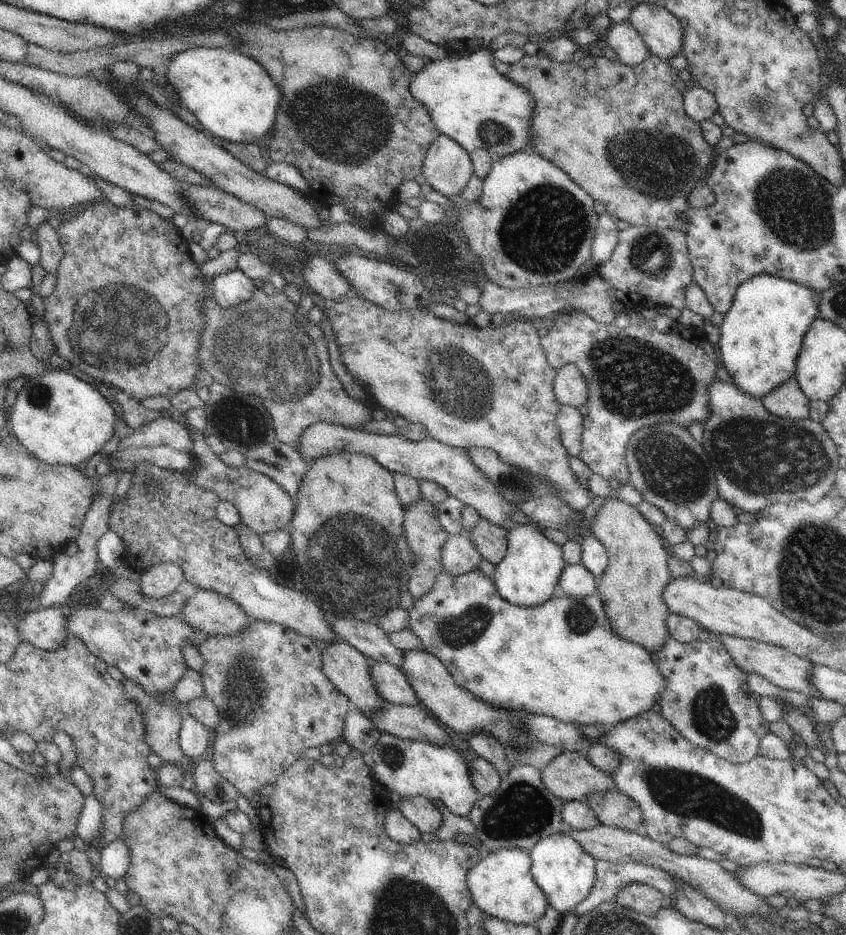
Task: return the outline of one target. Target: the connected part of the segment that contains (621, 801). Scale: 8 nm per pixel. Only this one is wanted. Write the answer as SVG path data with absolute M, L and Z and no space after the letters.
M615 788L613 791L590 794L586 801L602 825L623 831L639 832L642 829L640 806Z

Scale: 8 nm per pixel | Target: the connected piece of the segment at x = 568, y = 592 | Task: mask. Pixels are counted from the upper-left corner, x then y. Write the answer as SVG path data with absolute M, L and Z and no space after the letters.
M581 562L574 565L568 565L560 582L556 586L555 596L598 596L597 592L598 578L596 578Z

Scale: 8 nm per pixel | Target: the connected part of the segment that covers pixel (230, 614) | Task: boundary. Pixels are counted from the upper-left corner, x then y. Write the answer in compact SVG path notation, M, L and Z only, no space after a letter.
M199 589L192 595L180 614L192 630L204 631L209 637L240 634L251 622L251 618L236 602L232 602L232 598L206 589Z

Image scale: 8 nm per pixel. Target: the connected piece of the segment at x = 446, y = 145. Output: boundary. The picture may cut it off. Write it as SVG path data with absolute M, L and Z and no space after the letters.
M439 135L426 152L421 173L436 192L451 199L459 197L474 174L473 164L465 148L452 138Z

